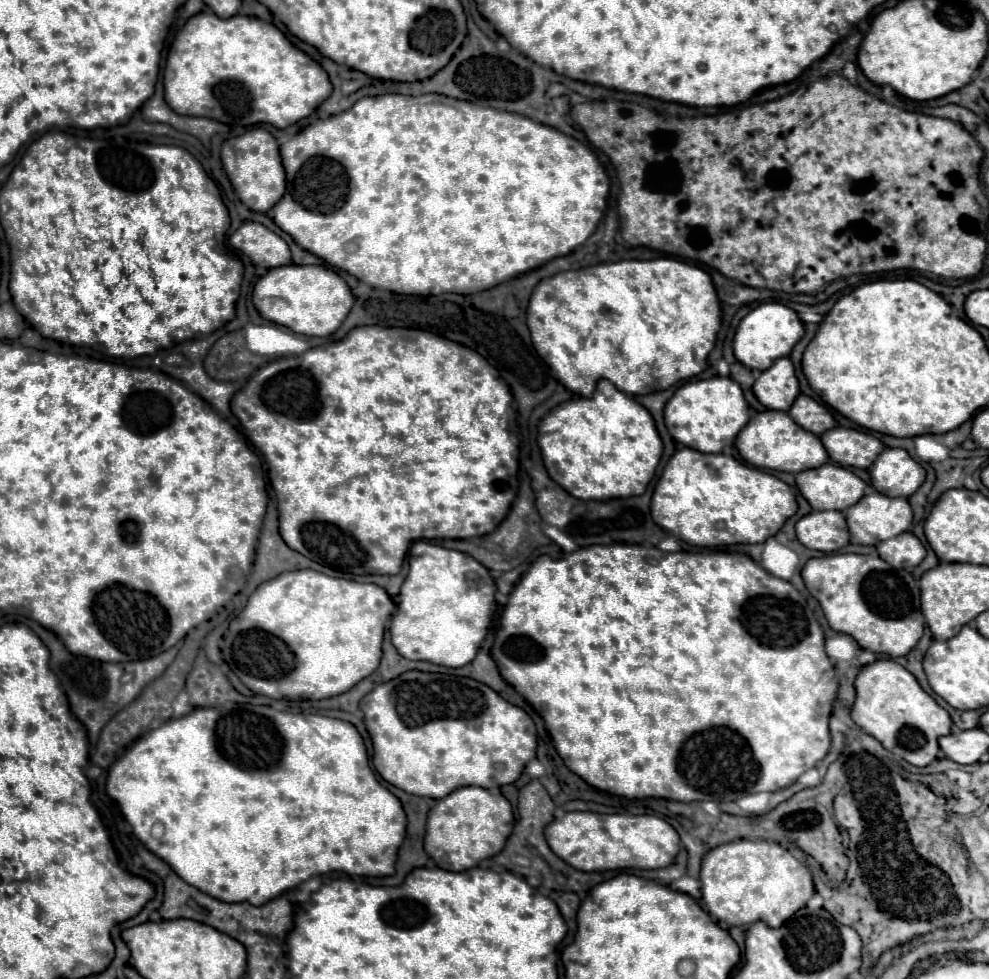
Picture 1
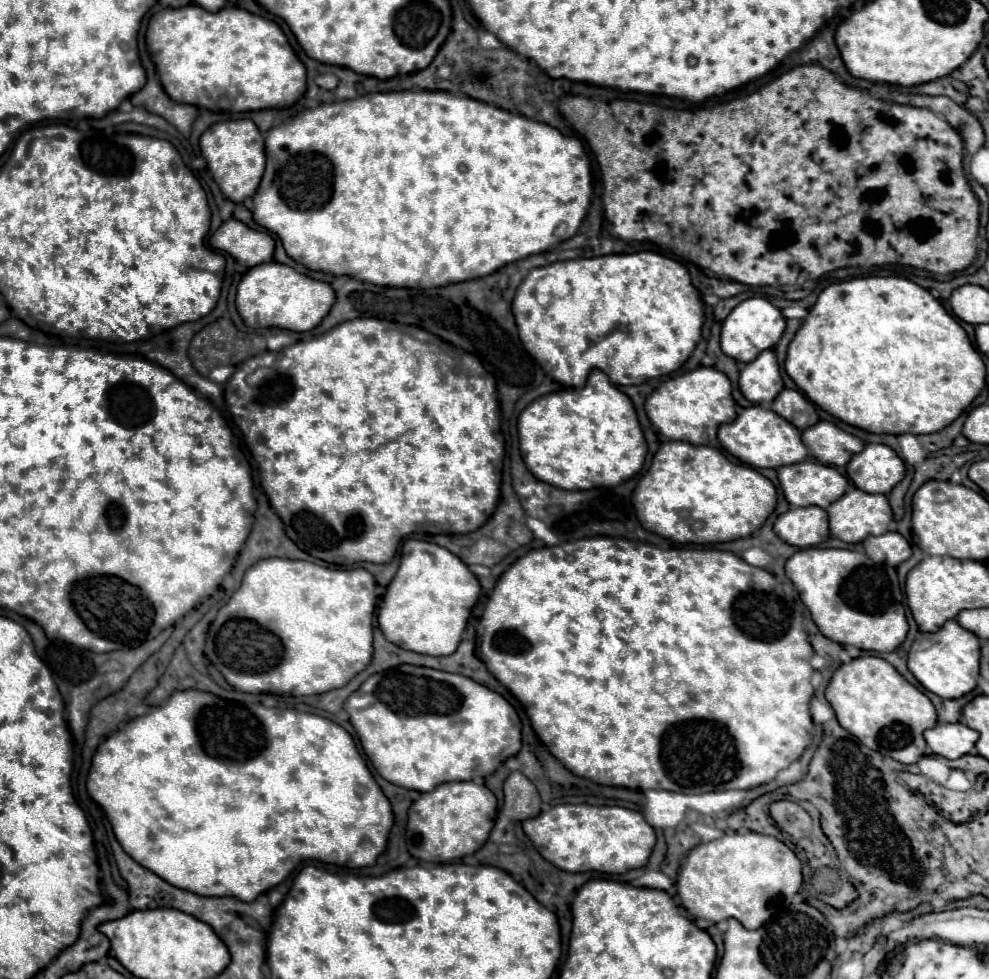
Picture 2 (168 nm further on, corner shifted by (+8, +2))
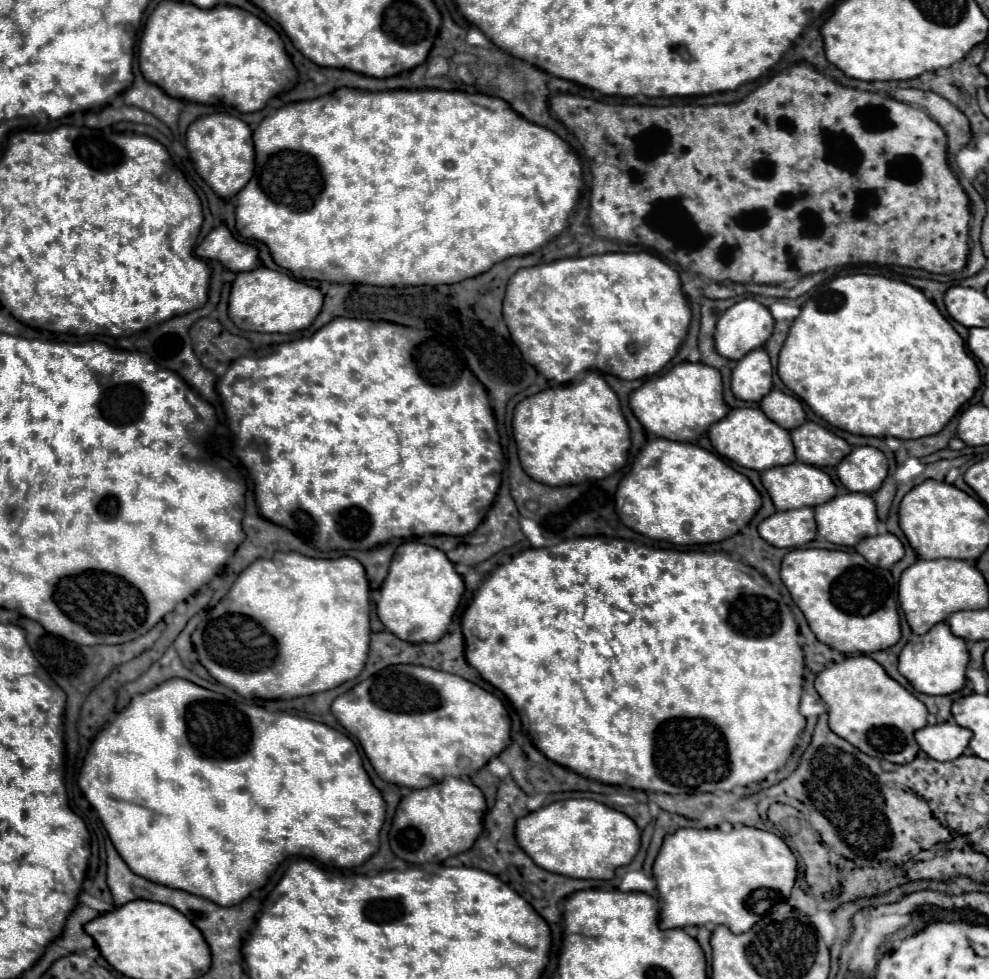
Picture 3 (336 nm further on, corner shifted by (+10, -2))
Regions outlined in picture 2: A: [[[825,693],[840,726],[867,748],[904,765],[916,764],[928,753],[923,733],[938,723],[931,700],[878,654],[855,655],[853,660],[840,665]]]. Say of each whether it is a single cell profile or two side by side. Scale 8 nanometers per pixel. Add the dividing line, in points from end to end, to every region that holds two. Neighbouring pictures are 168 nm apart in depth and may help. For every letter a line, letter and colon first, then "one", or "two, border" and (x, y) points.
A: one

